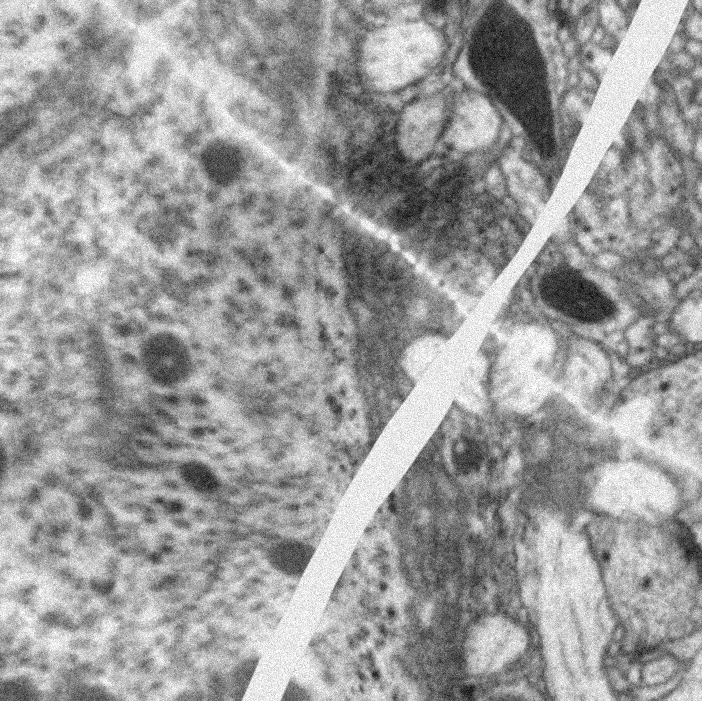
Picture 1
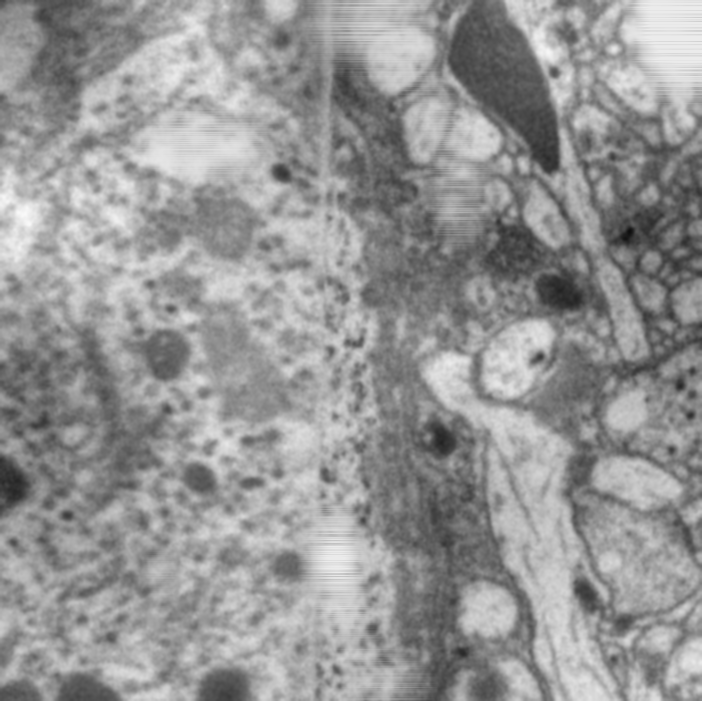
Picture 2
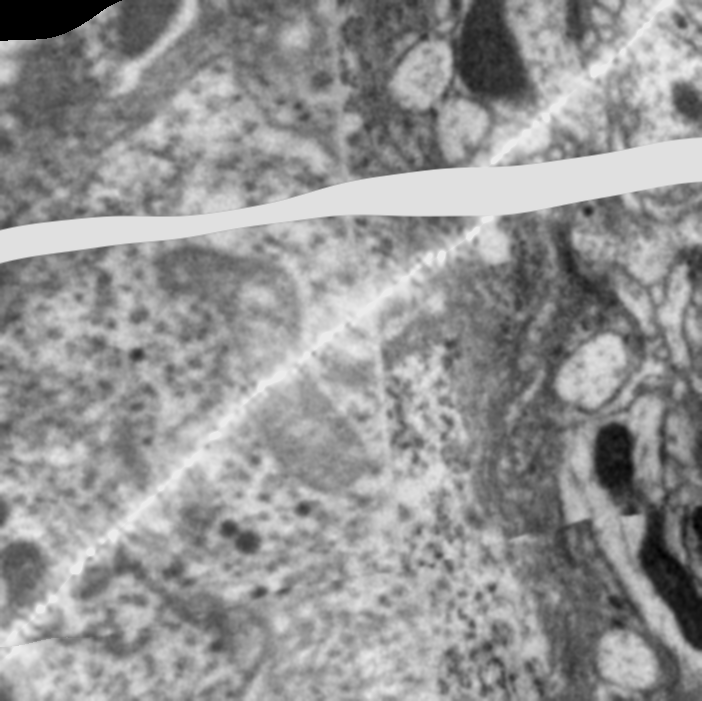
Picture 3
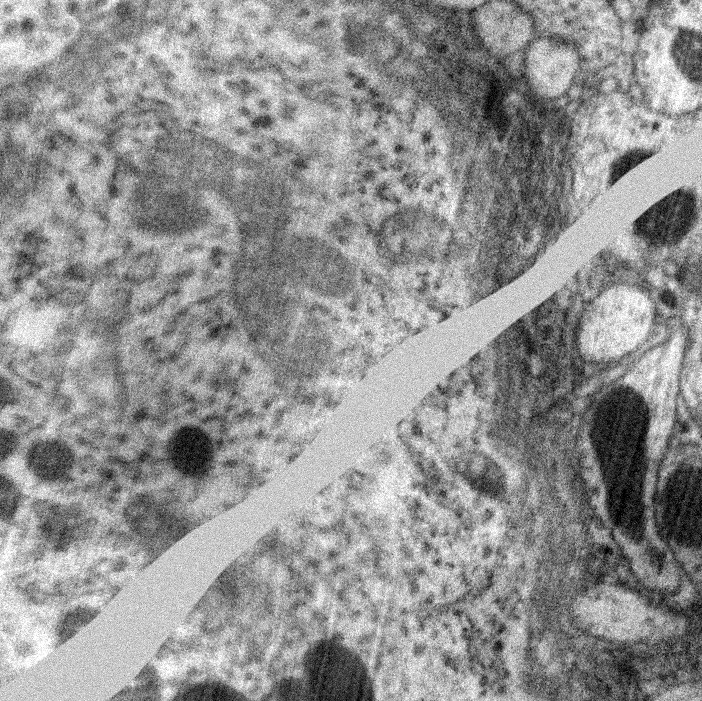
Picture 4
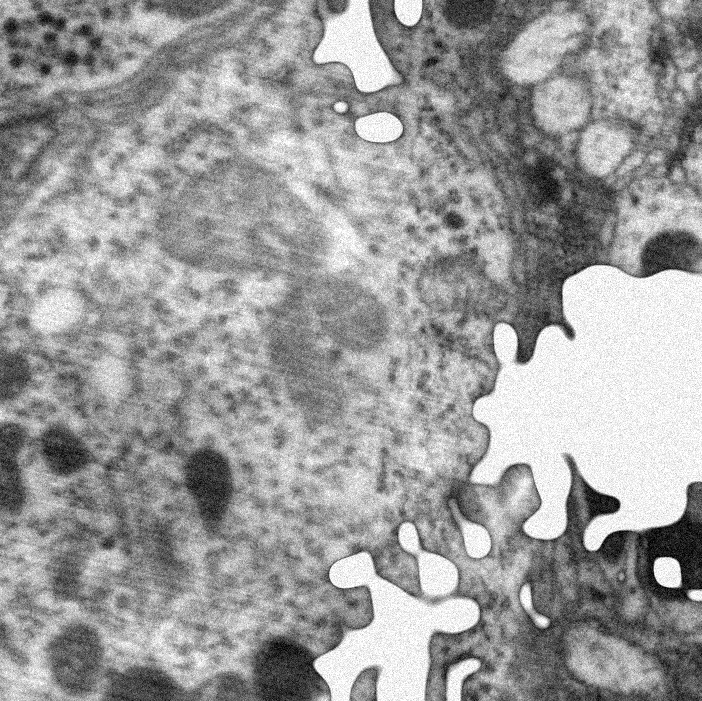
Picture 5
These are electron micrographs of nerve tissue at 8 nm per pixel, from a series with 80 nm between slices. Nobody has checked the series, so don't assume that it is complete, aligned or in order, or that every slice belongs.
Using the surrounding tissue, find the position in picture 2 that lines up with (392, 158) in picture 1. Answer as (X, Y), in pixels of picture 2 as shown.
(396, 170)

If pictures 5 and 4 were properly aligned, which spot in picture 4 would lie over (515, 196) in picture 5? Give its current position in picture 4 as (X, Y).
(474, 126)

